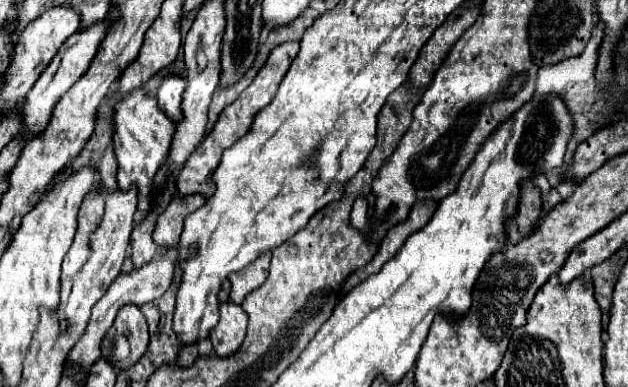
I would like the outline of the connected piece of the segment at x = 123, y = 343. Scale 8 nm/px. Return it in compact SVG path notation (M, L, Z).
M134 304L122 306L102 340L102 354L116 354L110 358L116 368L136 364L148 350L148 324L140 308Z

